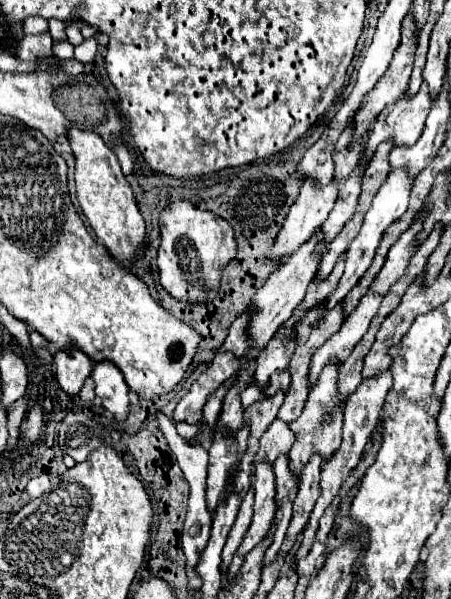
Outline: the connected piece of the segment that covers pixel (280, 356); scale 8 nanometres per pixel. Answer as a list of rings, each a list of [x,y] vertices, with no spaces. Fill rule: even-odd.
[[[291,318],[273,338],[271,342],[263,348],[263,352],[259,352],[257,356],[257,368],[255,368],[255,378],[253,378],[253,384],[259,386],[261,390],[267,390],[269,388],[269,380],[275,372],[283,372],[289,364],[289,358],[291,358],[291,348],[285,348],[283,346],[283,338],[287,334],[293,334],[293,326],[295,326],[295,320]]]

